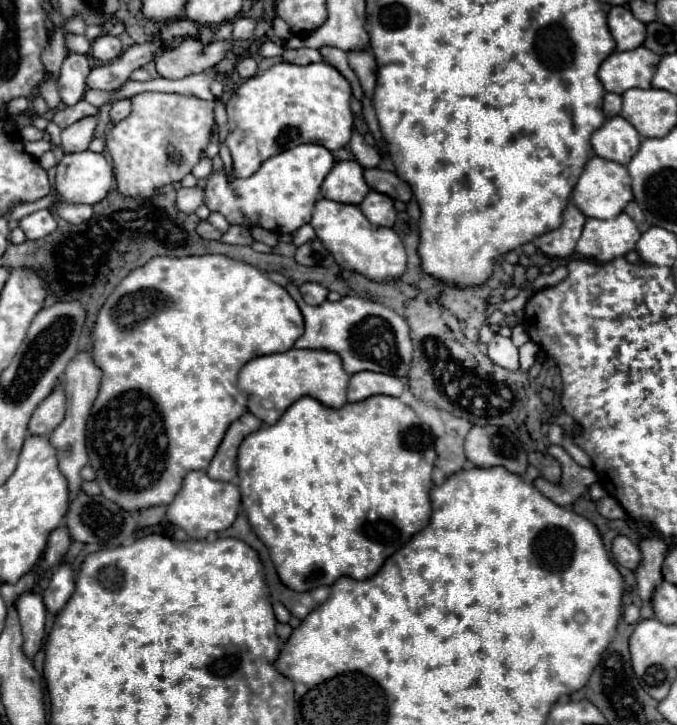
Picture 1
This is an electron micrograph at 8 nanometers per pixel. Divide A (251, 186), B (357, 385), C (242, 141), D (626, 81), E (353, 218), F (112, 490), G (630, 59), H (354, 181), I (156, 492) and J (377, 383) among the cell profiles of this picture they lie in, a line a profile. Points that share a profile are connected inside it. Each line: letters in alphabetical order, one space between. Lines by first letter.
A
B J
C
D G
E
F I
H

